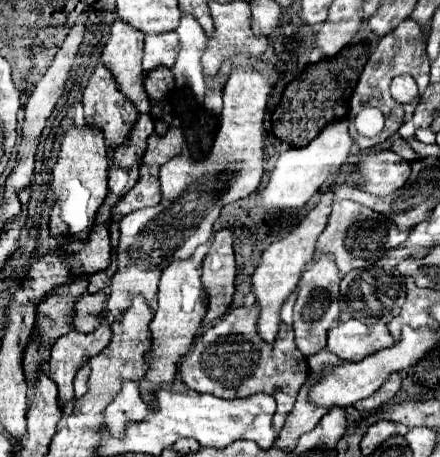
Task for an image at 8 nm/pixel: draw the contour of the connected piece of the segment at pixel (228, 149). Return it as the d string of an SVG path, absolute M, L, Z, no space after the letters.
M235 66L223 88L221 128L211 154L203 160L193 160L189 154L177 154L161 166L161 202L155 208L141 208L121 218L117 272L111 278L107 310L119 318L131 298L143 294L153 300L161 266L177 258L193 256L195 248L207 242L213 234L213 224L225 204L251 196L263 178L263 114L271 82L253 68Z

